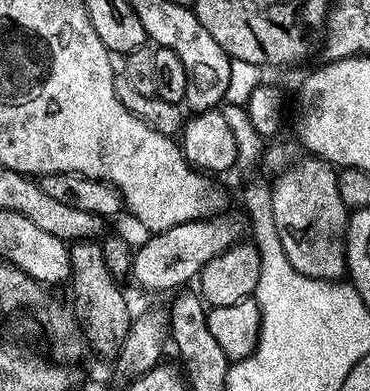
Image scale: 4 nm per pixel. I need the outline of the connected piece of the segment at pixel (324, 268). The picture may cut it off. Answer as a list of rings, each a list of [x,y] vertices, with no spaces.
[[[305,158],[297,164],[291,163],[277,173],[278,181],[273,181],[270,193],[272,194],[272,218],[276,222],[274,233],[280,238],[280,246],[300,274],[317,280],[341,281],[347,275],[346,266],[346,226],[348,223],[348,209],[340,198],[338,172],[335,165],[327,160]]]

